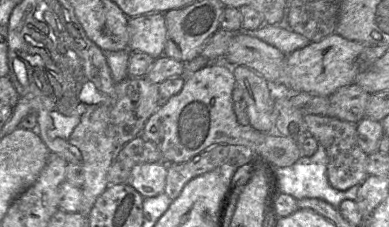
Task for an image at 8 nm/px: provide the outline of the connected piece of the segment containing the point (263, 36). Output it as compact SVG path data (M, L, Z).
M284 22L276 25L265 23L257 30L245 32L250 33L261 41L276 47L285 55L289 55L311 43L311 41L304 36L291 31Z

